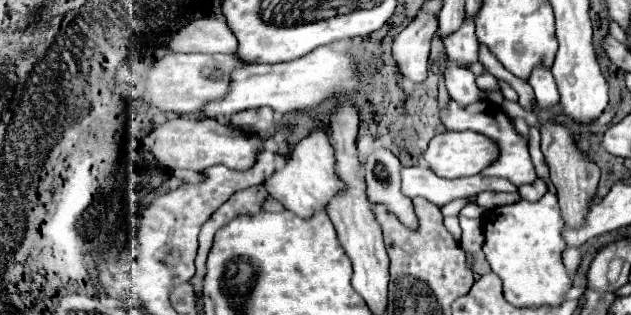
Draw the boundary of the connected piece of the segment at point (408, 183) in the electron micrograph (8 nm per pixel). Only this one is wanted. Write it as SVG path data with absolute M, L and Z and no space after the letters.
M426 164L424 168L420 166L410 166L410 168L402 168L402 192L408 198L416 198L422 196L426 200L430 200L436 206L444 206L456 198L470 198L470 196L478 196L480 192L490 190L490 192L514 192L517 187L504 178L496 178L496 176L470 176L470 178L440 178L430 170Z

